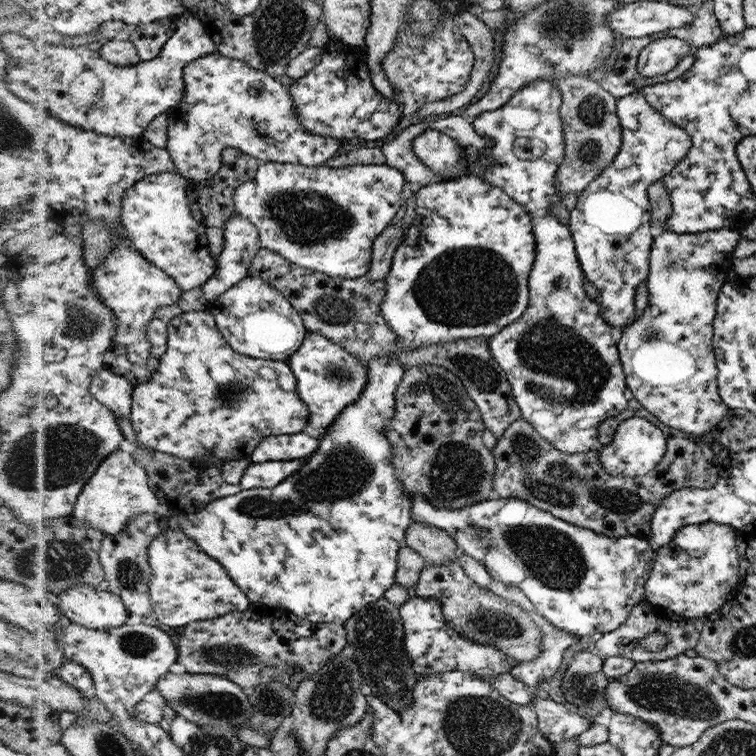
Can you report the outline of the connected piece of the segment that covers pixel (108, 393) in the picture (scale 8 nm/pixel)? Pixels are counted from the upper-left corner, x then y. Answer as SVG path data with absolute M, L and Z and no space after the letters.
M107 367L94 379L91 391L103 405L109 406L120 417L133 415L135 402L135 383L130 378L118 375Z

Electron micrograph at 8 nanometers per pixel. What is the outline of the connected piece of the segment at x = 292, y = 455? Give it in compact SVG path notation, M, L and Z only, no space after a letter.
M303 432L271 436L262 441L252 459L254 463L307 458L320 446L319 439Z

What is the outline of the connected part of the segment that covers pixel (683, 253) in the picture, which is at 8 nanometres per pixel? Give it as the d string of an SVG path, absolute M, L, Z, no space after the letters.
M726 228L696 234L678 234L667 229L659 233L656 250L652 250L652 278L645 281L648 306L634 324L619 330L619 354L624 354L623 370L634 398L660 422L696 436L710 433L731 409L719 395L712 337L717 298L725 284L724 280L733 270L735 246L739 244L740 238L738 230Z

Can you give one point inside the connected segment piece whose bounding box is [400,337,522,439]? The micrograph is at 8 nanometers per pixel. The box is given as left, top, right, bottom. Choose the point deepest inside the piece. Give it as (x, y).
(487, 383)

